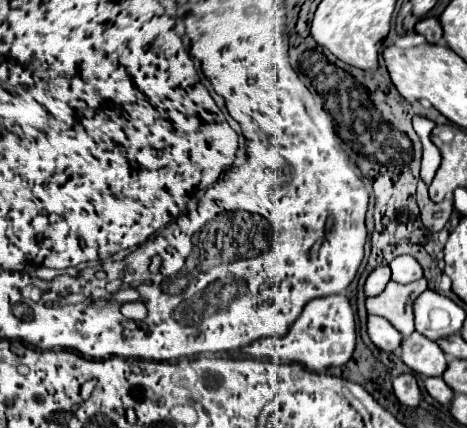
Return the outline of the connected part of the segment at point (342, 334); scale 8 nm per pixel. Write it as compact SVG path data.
M324 296L310 300L304 306L302 316L292 324L286 336L282 338L260 338L254 340L252 346L242 348L244 354L252 358L268 358L276 364L284 362L300 362L308 370L322 372L332 366L342 366L350 360L356 346L356 324L354 324L354 312L350 308L350 302L346 296Z

